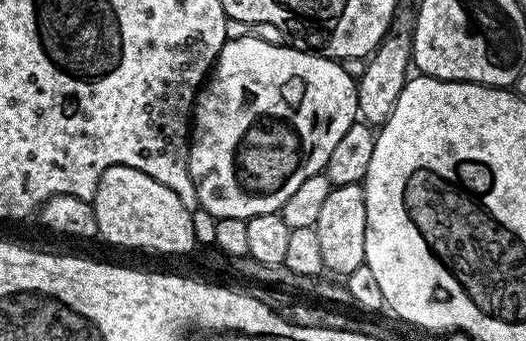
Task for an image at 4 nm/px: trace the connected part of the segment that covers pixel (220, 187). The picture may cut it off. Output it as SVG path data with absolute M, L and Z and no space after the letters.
M243 36L237 40L227 39L222 46L220 56L210 73L211 79L196 93L196 103L190 117L190 143L188 146L188 169L190 178L198 190L200 207L209 211L217 220L222 218L242 218L249 220L258 214L270 214L279 212L284 203L306 182L306 178L321 175L322 170L328 167L328 156L338 146L342 134L350 125L357 123L358 113L356 110L356 85L354 76L347 72L343 63L337 62L323 54L317 54L312 50L305 50L303 47L288 48L287 43L271 44L262 42L262 38Z

